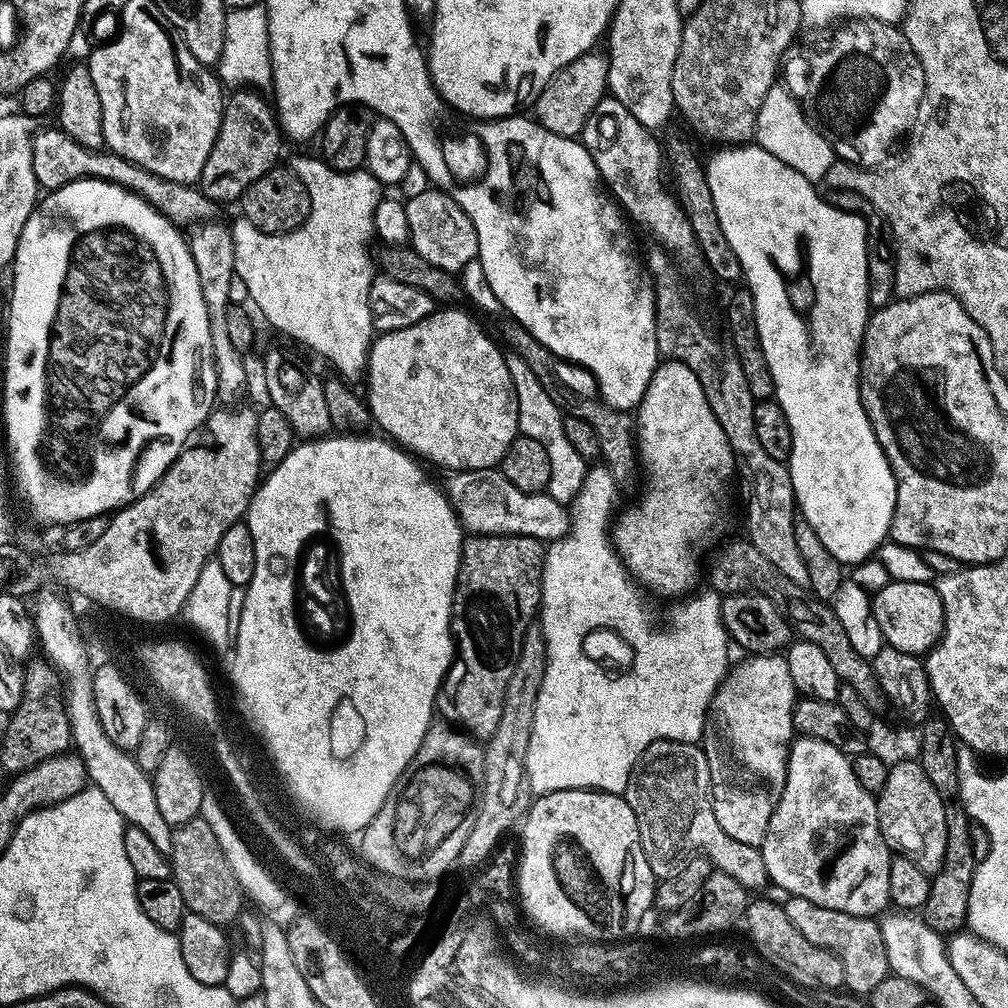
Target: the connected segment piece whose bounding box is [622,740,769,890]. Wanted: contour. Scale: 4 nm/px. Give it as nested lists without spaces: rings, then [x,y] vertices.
[[[656,740],[646,746],[632,767],[622,795],[630,810],[634,810],[634,818],[638,818],[642,850],[657,878],[669,875],[670,870],[677,867],[676,852],[684,856],[688,848],[701,848],[713,869],[730,874],[730,878],[738,878],[743,888],[755,890],[769,883],[766,862],[762,862],[759,847],[730,838],[730,834],[718,826],[712,809],[710,766],[699,743]]]

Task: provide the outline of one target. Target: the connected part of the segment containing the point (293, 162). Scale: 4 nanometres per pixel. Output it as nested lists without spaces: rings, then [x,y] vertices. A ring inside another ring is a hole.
[[[316,155],[314,156],[294,156],[288,161],[288,167],[297,178],[307,188],[308,197],[311,200],[311,210],[307,218],[293,231],[273,233],[266,232],[254,226],[249,219],[238,216],[234,224],[231,223],[230,229],[233,236],[234,246],[234,273],[235,277],[242,282],[255,306],[261,314],[278,330],[286,332],[290,337],[298,342],[306,344],[310,348],[317,348],[319,354],[330,362],[336,363],[339,370],[337,372],[343,379],[355,380],[354,378],[363,377],[368,364],[368,354],[372,346],[376,329],[371,314],[369,294],[371,284],[376,277],[376,266],[374,258],[372,260],[367,248],[368,238],[375,233],[373,224],[374,212],[377,209],[378,202],[382,199],[379,182],[368,173],[367,169],[356,169],[352,172],[334,171],[325,161]]]

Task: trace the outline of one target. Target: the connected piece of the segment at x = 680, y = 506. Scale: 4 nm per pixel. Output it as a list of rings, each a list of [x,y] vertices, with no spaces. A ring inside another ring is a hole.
[[[665,359],[657,363],[650,378],[650,386],[634,415],[638,464],[642,476],[648,479],[648,489],[641,494],[637,504],[630,505],[624,513],[621,511],[615,517],[610,535],[621,562],[628,569],[628,575],[641,588],[660,598],[680,598],[691,593],[697,587],[696,579],[702,576],[692,544],[708,544],[716,539],[719,541],[719,536],[728,528],[728,483],[736,468],[738,472],[738,457],[718,418],[714,418],[714,410],[710,410],[702,382],[698,382],[694,370],[682,362]]]

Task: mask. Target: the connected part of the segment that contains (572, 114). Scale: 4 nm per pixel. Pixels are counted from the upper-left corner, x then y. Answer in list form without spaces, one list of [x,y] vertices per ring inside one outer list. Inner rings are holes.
[[[600,50],[585,52],[583,56],[579,56],[577,60],[566,65],[561,72],[557,72],[551,82],[540,91],[540,95],[535,97],[537,116],[535,119],[539,127],[550,130],[556,138],[579,137],[583,133],[594,106],[598,106],[598,102],[604,99],[607,87],[607,55]]]

